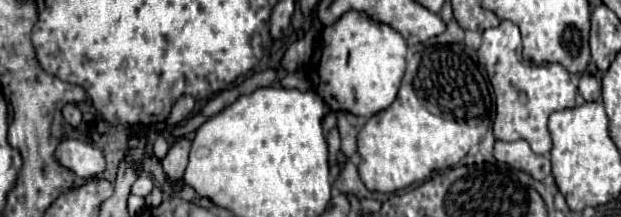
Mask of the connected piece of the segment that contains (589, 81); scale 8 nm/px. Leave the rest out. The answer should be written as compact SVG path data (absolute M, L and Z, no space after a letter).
M583 74L579 80L578 91L586 101L597 101L601 98L601 80L591 74Z

